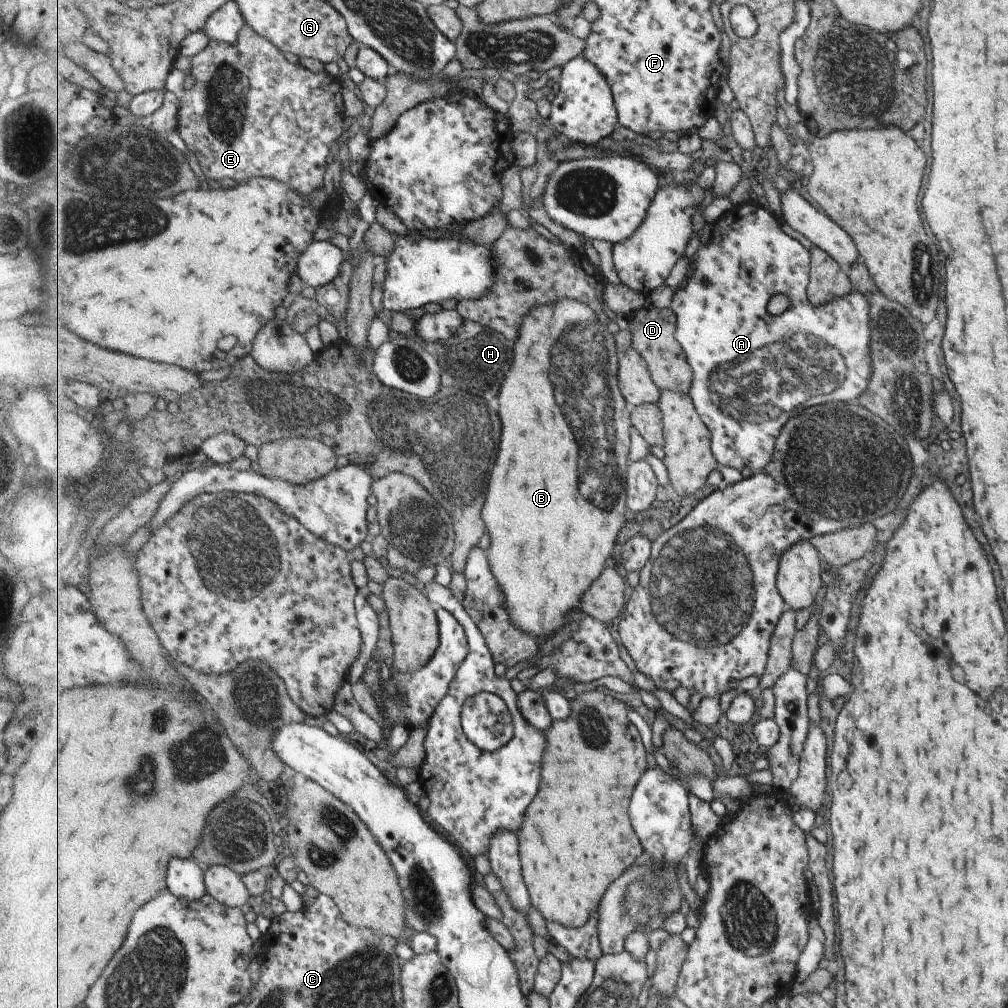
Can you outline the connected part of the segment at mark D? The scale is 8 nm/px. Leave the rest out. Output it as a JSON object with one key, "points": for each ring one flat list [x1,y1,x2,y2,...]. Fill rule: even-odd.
{"points":[[651,301,629,317,632,332,632,347,636,348,648,362,653,380,661,391,665,389,687,393,693,384,693,367,689,364,685,349,676,337,677,315,671,308,664,310]]}

